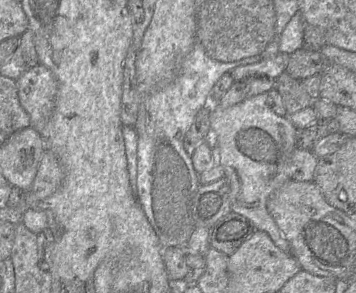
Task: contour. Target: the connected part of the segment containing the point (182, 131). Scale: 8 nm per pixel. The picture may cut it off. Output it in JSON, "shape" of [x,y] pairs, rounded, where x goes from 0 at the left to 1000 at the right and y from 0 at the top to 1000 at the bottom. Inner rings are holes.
{"shape":[[[551,140],[534,181],[517,201],[494,263],[455,304],[407,338],[416,420],[407,451],[388,461],[385,608],[379,666],[419,761],[441,799],[458,846],[517,843],[548,768],[539,741],[542,672],[562,631],[559,594],[542,570],[539,543],[517,505],[517,471],[553,386],[573,365],[596,358],[593,314],[607,280],[671,225],[702,222],[739,205],[730,188],[685,198],[657,212],[618,212],[584,191],[573,160]]]}

